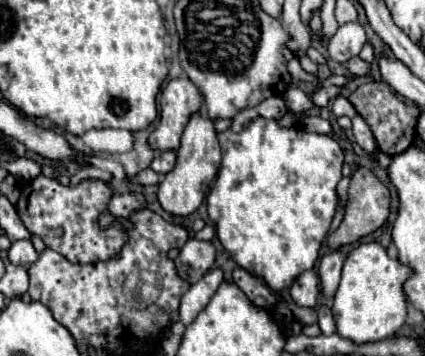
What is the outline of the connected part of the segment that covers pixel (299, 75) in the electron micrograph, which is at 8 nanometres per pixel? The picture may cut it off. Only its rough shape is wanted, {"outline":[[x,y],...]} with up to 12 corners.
{"outline":[[297,57],[287,68],[294,79],[312,82],[316,79],[302,69]]}

